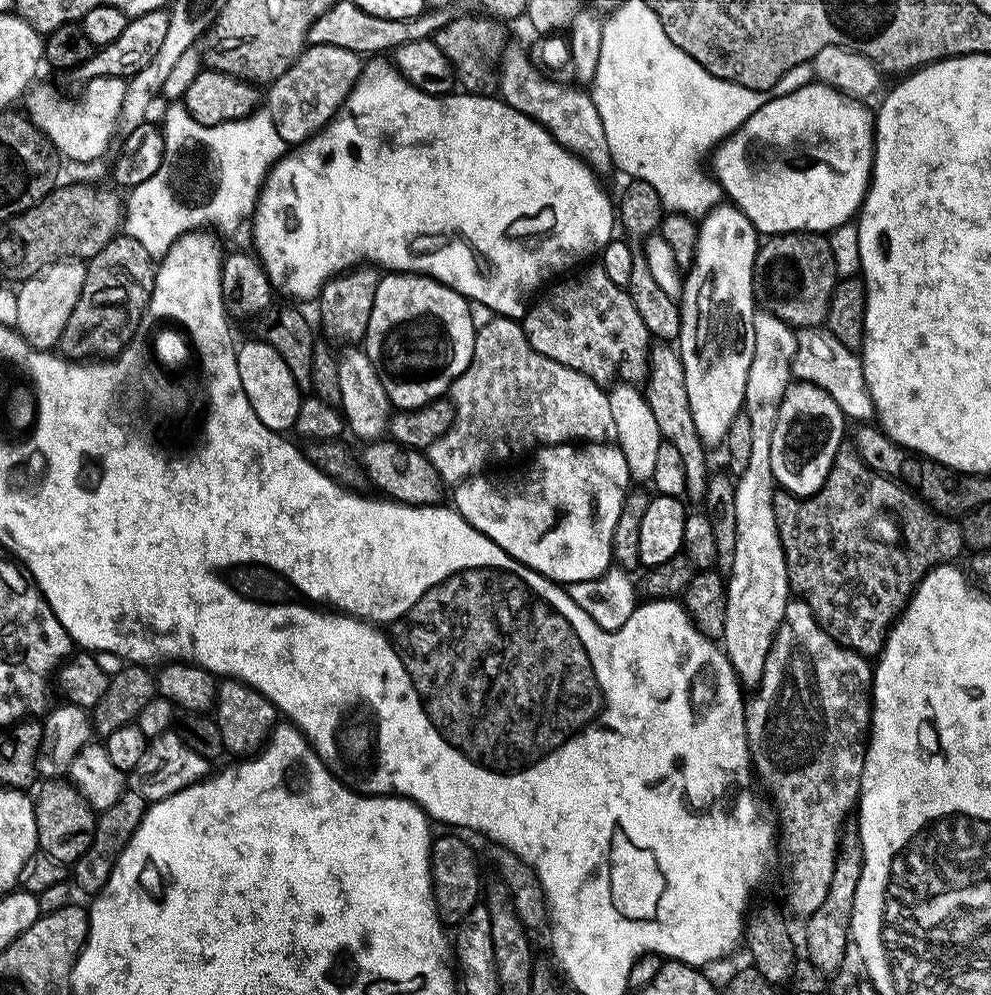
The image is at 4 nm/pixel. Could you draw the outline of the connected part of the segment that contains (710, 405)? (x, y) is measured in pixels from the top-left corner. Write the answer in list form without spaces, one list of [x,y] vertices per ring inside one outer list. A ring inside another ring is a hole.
[[[721,202],[716,208],[710,209],[708,215],[699,221],[696,254],[684,277],[684,294],[678,300],[682,318],[678,351],[686,374],[686,398],[690,398],[690,414],[694,414],[698,438],[708,450],[720,448],[725,443],[731,422],[744,407],[746,378],[750,370],[750,361],[754,359],[756,337],[754,318],[758,311],[758,289],[754,283],[754,267],[757,247],[756,227],[735,204]]]

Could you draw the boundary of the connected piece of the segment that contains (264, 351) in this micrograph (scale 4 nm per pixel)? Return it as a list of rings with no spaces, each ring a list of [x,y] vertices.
[[[251,339],[245,344],[241,343],[236,349],[238,378],[242,378],[242,390],[246,398],[250,398],[250,406],[254,406],[254,414],[262,418],[262,426],[281,434],[287,433],[295,429],[302,390],[294,382],[290,366],[286,366],[278,350],[274,350],[274,346],[270,346],[265,340]]]

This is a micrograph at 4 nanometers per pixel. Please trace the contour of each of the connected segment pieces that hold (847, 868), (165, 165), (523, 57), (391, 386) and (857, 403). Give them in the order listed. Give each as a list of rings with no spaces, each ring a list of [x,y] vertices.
[[[848,826],[841,831],[840,834],[840,849],[836,852],[836,865],[834,866],[834,878],[830,878],[830,894],[826,894],[825,900],[822,902],[822,906],[818,906],[818,910],[814,910],[811,916],[807,917],[806,923],[808,924],[804,928],[804,944],[802,940],[802,948],[806,951],[806,959],[810,961],[813,968],[817,968],[818,970],[822,970],[826,974],[833,974],[832,972],[836,972],[840,967],[844,964],[844,955],[847,954],[848,948],[850,952],[850,925],[852,923],[852,911],[854,910],[854,894],[858,890],[858,878],[862,874],[862,862],[864,861],[864,851],[862,850],[862,846],[860,845],[860,833],[857,831],[855,827]]]
[[[172,102],[167,107],[164,120],[162,119],[162,166],[158,166],[158,170],[154,170],[154,175],[146,178],[146,182],[127,193],[122,225],[123,231],[132,236],[134,242],[141,244],[146,254],[153,258],[165,256],[172,243],[188,232],[207,228],[217,228],[212,229],[217,233],[232,232],[243,220],[245,223],[256,210],[256,199],[260,197],[260,189],[263,188],[269,172],[286,152],[284,139],[274,126],[274,118],[266,110],[257,110],[241,120],[206,126],[202,122],[194,122],[182,102]]]
[[[508,48],[498,60],[498,96],[514,110],[537,120],[558,143],[590,165],[593,172],[613,171],[606,130],[591,95],[575,83],[553,80],[544,69],[536,66],[525,49],[523,52],[520,48]]]
[[[394,272],[381,275],[378,294],[374,294],[374,310],[370,310],[370,326],[362,341],[382,386],[386,386],[389,405],[393,409],[421,408],[439,400],[451,389],[452,384],[470,366],[474,354],[476,327],[470,318],[469,301],[450,286],[429,276],[414,272]]]
[[[827,327],[799,329],[792,374],[797,381],[813,383],[830,394],[849,421],[868,422],[873,419],[874,409],[864,377],[863,359],[853,349],[842,346],[842,342],[838,342],[838,338],[834,338]]]

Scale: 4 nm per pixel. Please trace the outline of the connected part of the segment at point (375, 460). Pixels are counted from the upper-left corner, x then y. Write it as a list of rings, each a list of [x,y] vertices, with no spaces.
[[[391,438],[374,440],[365,443],[361,448],[364,449],[358,452],[360,465],[367,476],[367,483],[371,487],[376,487],[377,493],[383,494],[389,500],[399,500],[401,504],[436,506],[441,503],[440,475],[434,470],[434,466],[423,451],[406,448]]]

